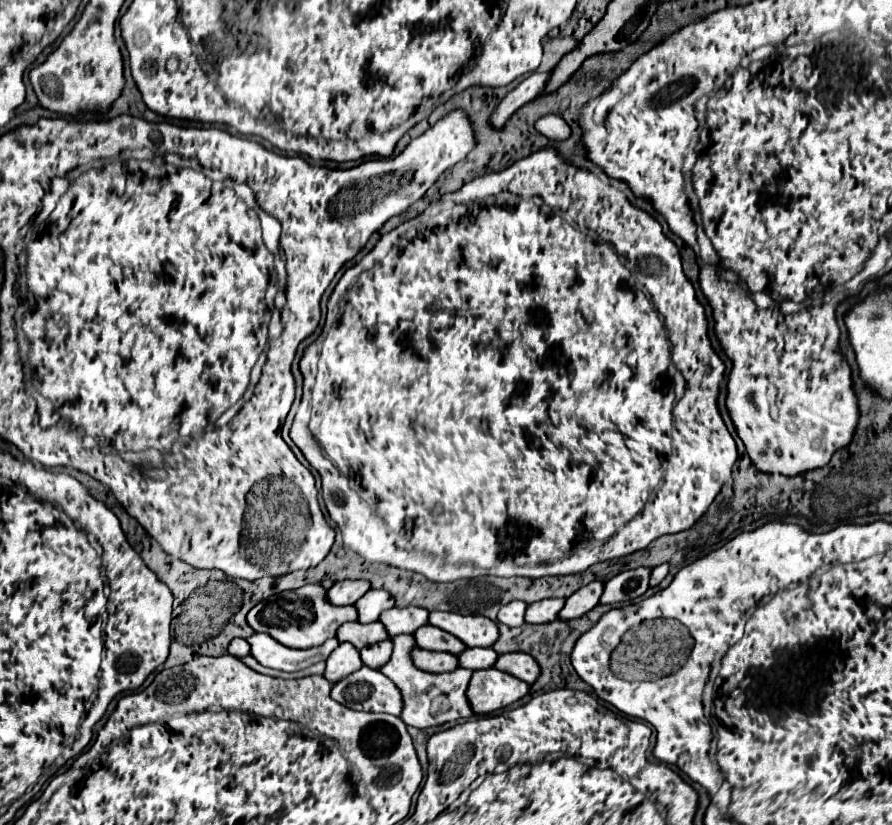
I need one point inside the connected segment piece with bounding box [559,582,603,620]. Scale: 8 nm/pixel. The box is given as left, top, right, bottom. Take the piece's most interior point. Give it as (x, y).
(580, 603)

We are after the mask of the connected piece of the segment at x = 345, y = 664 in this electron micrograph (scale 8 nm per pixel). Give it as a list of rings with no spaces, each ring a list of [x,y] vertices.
[[[339,644],[327,658],[327,668],[323,672],[323,678],[327,678],[331,684],[335,684],[341,678],[349,676],[351,672],[359,670],[361,666],[363,666],[363,662],[361,662],[359,652],[351,644]]]

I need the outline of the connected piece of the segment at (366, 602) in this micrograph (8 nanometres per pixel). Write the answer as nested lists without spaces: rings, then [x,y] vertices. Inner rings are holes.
[[[369,590],[367,596],[363,596],[359,604],[355,604],[357,620],[363,624],[375,622],[383,610],[393,608],[393,606],[395,606],[395,600],[385,590]]]

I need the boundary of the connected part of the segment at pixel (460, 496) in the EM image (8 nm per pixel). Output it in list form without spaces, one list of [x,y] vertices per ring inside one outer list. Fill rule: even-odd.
[[[553,148],[539,150],[539,152],[531,154],[531,156],[515,162],[511,168],[505,168],[503,172],[485,174],[483,178],[465,184],[459,192],[445,194],[439,202],[431,204],[421,216],[417,216],[417,218],[413,218],[409,222],[403,222],[401,226],[397,226],[389,234],[381,236],[381,240],[377,242],[377,246],[359,264],[355,264],[353,268],[349,268],[343,274],[341,282],[336,285],[331,298],[329,298],[327,307],[328,311],[322,333],[306,348],[299,363],[305,385],[303,402],[301,402],[303,409],[299,407],[297,410],[290,429],[290,437],[299,446],[299,450],[305,454],[305,458],[309,460],[309,464],[319,472],[319,476],[321,476],[321,494],[323,494],[327,512],[329,512],[331,520],[337,524],[337,528],[341,530],[343,542],[349,548],[353,548],[355,552],[359,552],[369,562],[383,562],[383,564],[391,564],[395,568],[419,572],[419,574],[423,574],[431,582],[453,582],[453,580],[459,580],[459,578],[475,578],[475,576],[485,575],[505,576],[505,578],[509,578],[509,576],[543,578],[543,576],[559,576],[559,574],[561,576],[565,576],[565,574],[577,574],[577,572],[585,572],[589,566],[593,566],[597,562],[621,558],[621,556],[633,554],[637,550],[643,550],[643,548],[647,548],[659,536],[675,534],[675,532],[681,532],[681,530],[691,528],[705,514],[705,510],[709,508],[709,504],[713,502],[713,498],[719,494],[723,482],[731,476],[731,468],[733,468],[733,464],[737,460],[737,448],[735,448],[733,436],[729,434],[729,430],[727,430],[727,426],[721,420],[719,410],[717,410],[719,382],[723,378],[725,364],[721,362],[721,358],[711,348],[711,342],[709,342],[709,336],[707,336],[705,310],[703,310],[703,306],[699,304],[699,300],[695,296],[693,284],[683,274],[681,256],[679,256],[677,246],[669,238],[665,238],[665,234],[661,232],[661,224],[655,218],[651,218],[647,212],[635,208],[635,206],[631,206],[631,202],[615,186],[601,182],[595,174],[589,174],[587,170],[581,170],[581,168],[575,168],[575,166],[563,162],[563,158]],[[533,198],[541,198],[541,206],[539,206],[539,212],[537,214],[533,210],[533,202],[535,202]],[[617,252],[619,252],[619,256],[623,256],[623,260],[627,260],[627,268],[621,264]],[[671,364],[677,370],[681,370],[686,384],[685,393],[676,405],[675,394],[673,392],[667,392],[667,388],[665,388],[665,372],[667,372],[667,368]],[[665,472],[669,472],[669,484],[663,484],[665,482],[663,480],[665,478]],[[635,516],[637,516],[637,526],[627,526]]]

